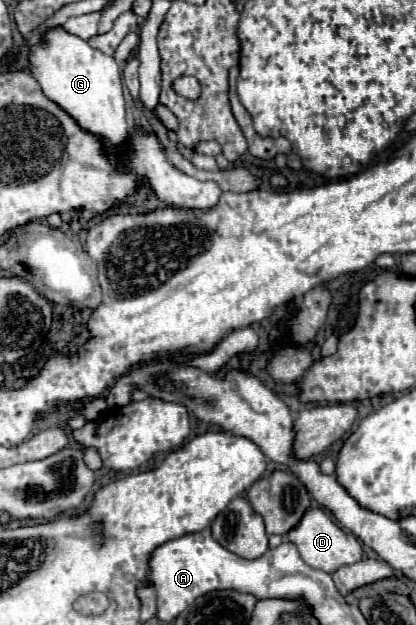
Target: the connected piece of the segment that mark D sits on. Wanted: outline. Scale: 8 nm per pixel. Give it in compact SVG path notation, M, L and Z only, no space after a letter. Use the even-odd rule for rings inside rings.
M311 508L311 510L307 510L305 516L303 516L303 520L299 522L299 526L293 528L285 538L297 546L301 558L303 558L311 568L323 570L323 572L327 572L327 574L333 574L333 572L339 570L341 566L355 564L355 562L359 562L359 560L365 558L361 542L359 542L351 532L343 532L321 508Z

